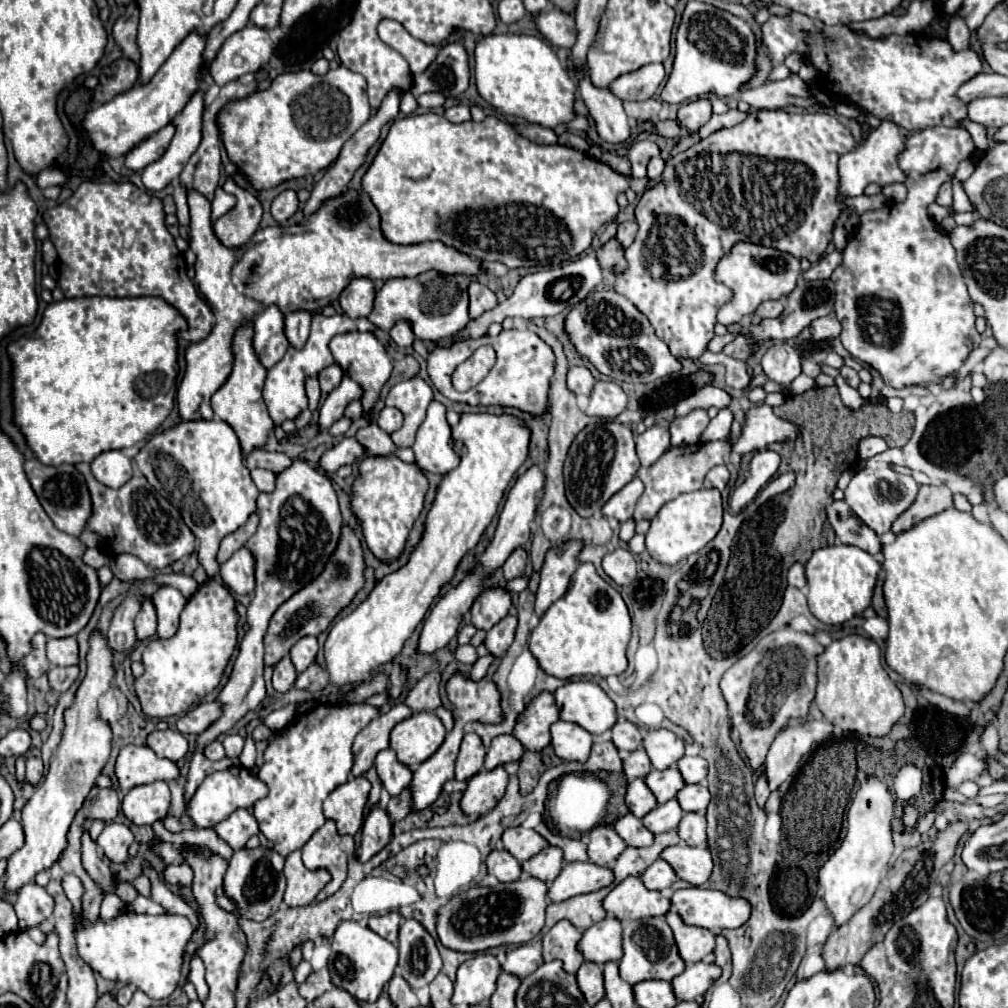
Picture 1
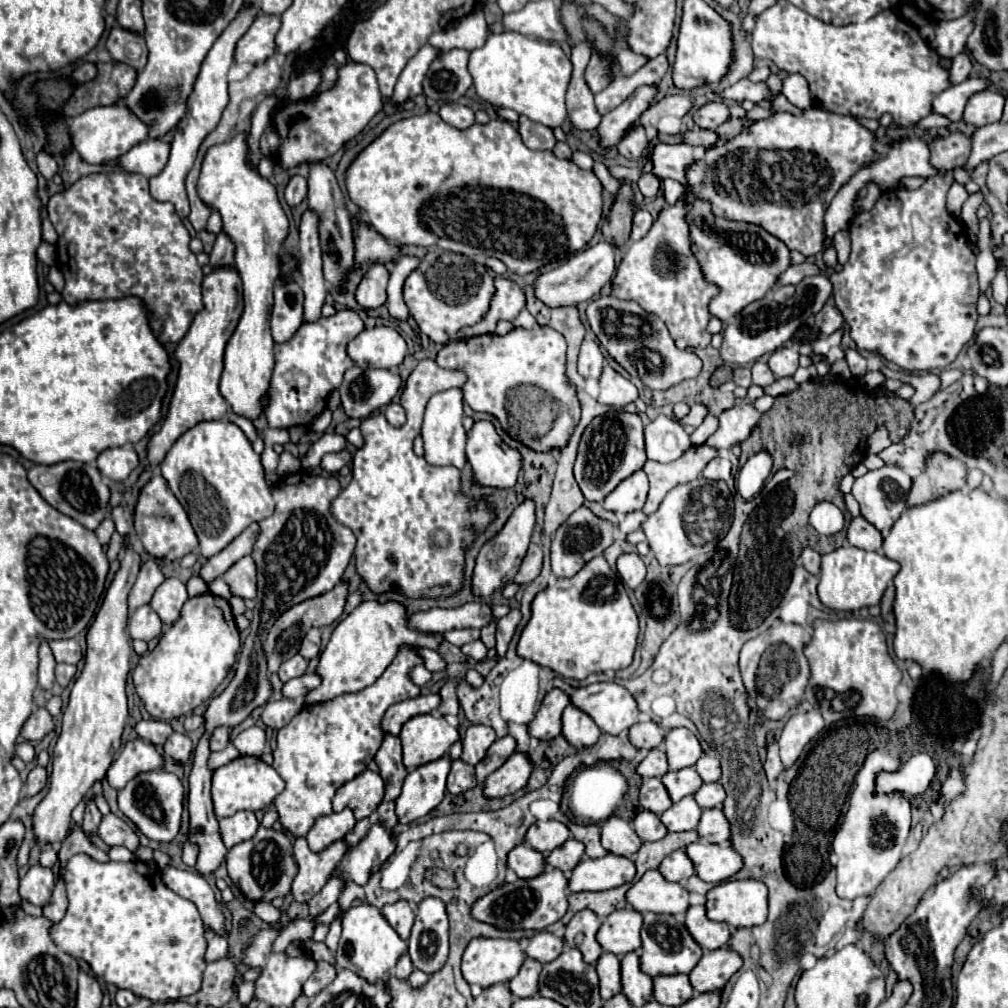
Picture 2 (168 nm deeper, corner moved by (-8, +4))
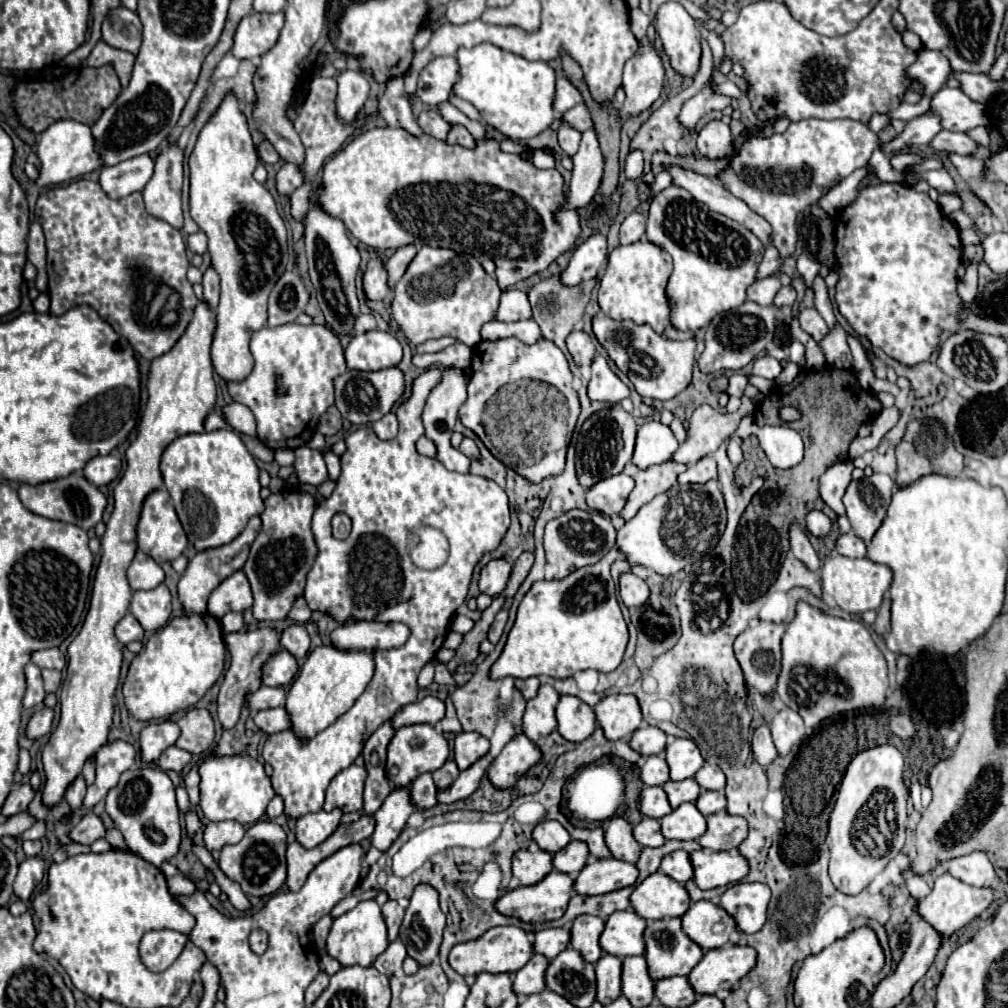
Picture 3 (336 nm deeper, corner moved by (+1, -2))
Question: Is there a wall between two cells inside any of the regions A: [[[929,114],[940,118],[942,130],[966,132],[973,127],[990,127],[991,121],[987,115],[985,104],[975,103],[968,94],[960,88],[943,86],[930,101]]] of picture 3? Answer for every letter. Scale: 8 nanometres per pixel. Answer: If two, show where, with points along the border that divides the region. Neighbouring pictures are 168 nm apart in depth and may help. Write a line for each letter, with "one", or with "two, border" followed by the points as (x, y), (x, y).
A: one

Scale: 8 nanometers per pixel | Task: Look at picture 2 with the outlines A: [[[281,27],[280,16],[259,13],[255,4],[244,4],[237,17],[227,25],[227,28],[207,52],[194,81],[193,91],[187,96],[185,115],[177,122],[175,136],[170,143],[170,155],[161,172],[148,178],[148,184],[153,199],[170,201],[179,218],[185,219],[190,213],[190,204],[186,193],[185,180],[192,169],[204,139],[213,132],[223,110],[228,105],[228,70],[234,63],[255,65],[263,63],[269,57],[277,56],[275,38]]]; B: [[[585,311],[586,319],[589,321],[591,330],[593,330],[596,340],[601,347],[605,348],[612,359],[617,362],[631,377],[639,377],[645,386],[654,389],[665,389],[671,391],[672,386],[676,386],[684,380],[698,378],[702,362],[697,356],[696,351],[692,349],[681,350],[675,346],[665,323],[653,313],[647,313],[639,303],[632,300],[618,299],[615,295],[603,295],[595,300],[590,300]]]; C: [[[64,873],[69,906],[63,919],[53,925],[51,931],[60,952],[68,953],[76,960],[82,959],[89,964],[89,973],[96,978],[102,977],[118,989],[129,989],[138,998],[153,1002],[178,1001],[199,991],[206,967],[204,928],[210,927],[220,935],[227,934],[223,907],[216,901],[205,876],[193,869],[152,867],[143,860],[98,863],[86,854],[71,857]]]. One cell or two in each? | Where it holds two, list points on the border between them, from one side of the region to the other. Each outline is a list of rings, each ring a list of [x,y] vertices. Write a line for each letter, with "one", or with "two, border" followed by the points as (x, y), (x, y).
A: two, border (259, 13), (236, 41), (233, 49), (234, 62)
B: one
C: two, border (162, 869), (162, 882), (176, 894), (189, 899), (196, 906), (204, 927)

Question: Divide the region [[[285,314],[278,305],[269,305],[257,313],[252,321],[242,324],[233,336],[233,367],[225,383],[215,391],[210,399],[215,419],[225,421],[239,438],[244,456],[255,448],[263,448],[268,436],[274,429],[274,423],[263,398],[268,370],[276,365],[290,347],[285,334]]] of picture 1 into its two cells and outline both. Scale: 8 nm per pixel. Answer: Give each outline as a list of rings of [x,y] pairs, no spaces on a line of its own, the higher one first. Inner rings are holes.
[[[273,304],[257,313],[252,320],[254,349],[267,370],[276,365],[290,347],[285,334],[285,317],[278,305]]]
[[[247,321],[242,324],[233,336],[231,350],[233,350],[233,367],[225,383],[215,391],[210,399],[211,409],[215,419],[225,421],[239,438],[244,456],[255,448],[263,448],[268,436],[274,429],[274,423],[266,408],[263,398],[263,388],[268,374],[253,345],[254,324]]]

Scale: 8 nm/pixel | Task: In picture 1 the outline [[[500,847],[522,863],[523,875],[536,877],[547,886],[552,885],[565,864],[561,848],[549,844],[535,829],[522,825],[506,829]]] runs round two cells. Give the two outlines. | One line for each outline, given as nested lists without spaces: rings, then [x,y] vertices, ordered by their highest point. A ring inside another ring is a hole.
[[[522,825],[506,829],[502,833],[500,841],[500,847],[509,851],[522,864],[523,861],[527,861],[527,859],[537,855],[549,845],[545,837],[537,833],[535,829],[529,829]]]
[[[550,844],[537,855],[523,861],[522,874],[536,877],[550,886],[561,873],[563,864],[565,862],[562,849]]]

